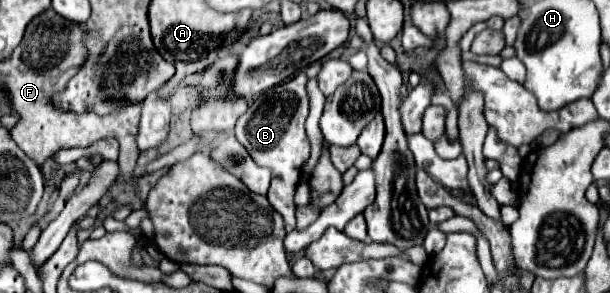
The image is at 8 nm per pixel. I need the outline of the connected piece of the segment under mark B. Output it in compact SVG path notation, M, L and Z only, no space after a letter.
M301 72L295 78L277 84L273 90L259 94L251 104L249 110L237 120L235 136L245 146L249 156L259 164L271 170L273 180L267 194L269 204L283 216L285 230L295 230L295 188L301 178L301 168L309 160L311 148L309 138L305 134L305 118L309 112L309 96L305 90L307 76Z

